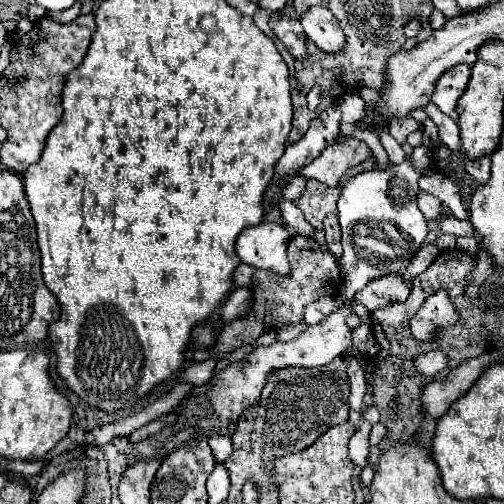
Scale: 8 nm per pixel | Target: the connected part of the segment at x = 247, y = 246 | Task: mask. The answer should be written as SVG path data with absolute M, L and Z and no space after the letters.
M262 221L260 225L248 227L240 233L236 239L236 255L242 263L254 267L272 271L280 277L290 273L290 263L286 255L288 247L288 231L280 223Z

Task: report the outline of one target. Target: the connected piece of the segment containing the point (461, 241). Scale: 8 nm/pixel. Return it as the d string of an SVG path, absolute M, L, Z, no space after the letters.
M474 236L472 237L458 237L456 246L458 249L462 249L462 251L466 251L466 253L470 253L470 255L475 256L479 250L479 245Z

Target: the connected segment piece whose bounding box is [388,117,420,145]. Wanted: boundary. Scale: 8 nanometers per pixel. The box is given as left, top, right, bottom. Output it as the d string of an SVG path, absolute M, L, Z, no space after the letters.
M404 117L404 119L394 119L394 121L390 123L390 127L388 127L388 133L390 133L400 145L404 145L404 143L406 143L406 137L408 137L410 133L414 133L416 129L420 129L420 125L418 125L414 119Z

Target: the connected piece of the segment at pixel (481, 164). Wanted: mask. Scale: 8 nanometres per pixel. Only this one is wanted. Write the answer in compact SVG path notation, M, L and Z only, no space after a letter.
M482 157L478 161L468 161L466 163L466 171L472 175L474 181L478 181L480 185L486 183L490 179L490 157Z

